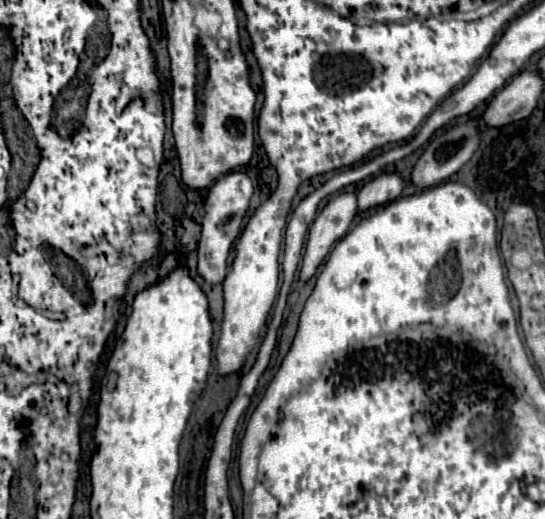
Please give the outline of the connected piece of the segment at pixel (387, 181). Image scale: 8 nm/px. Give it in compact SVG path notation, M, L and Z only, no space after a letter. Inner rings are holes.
M380 175L372 181L368 181L358 191L358 211L368 211L372 207L392 203L392 199L398 199L402 193L402 179L398 175Z

